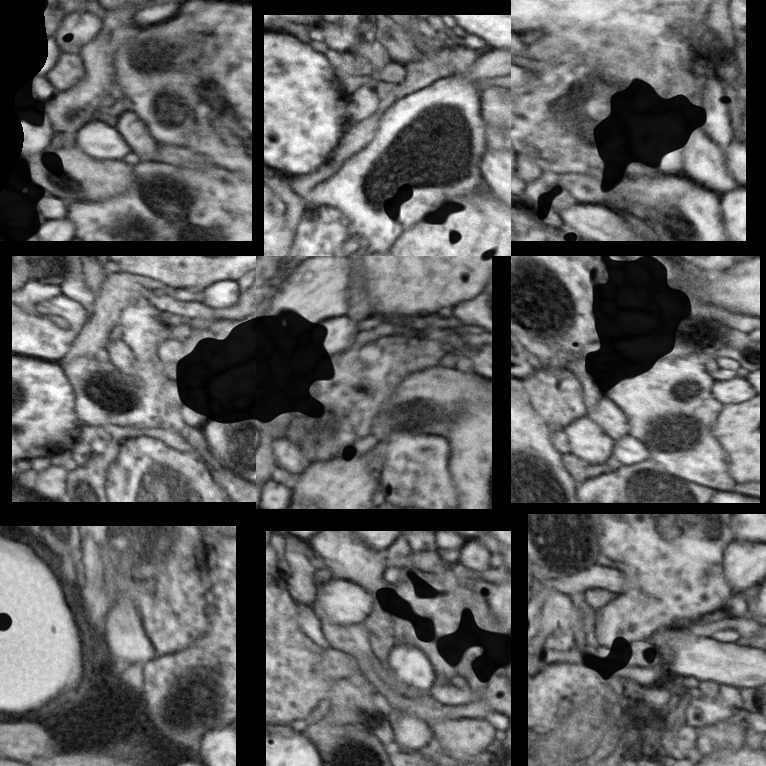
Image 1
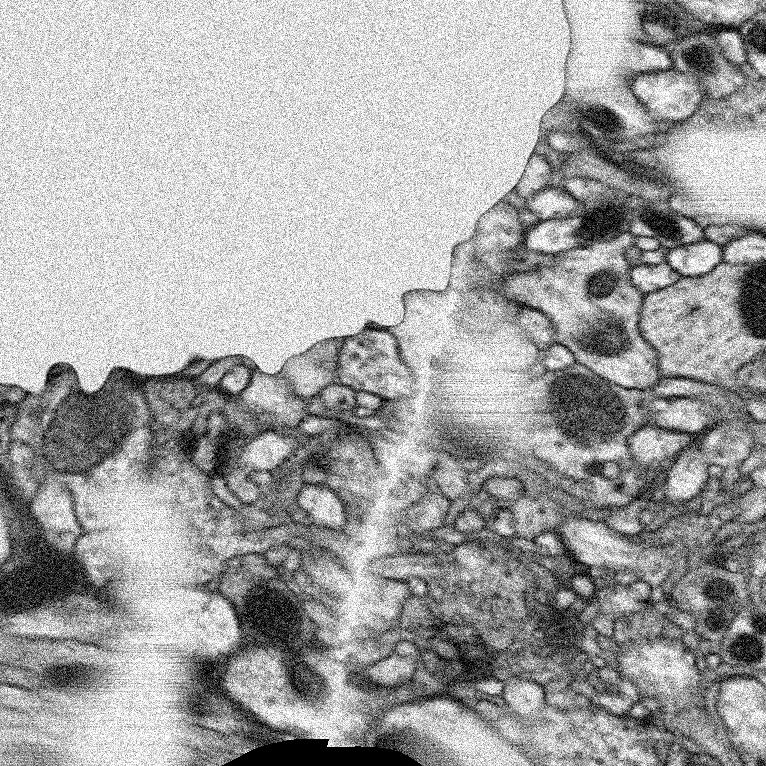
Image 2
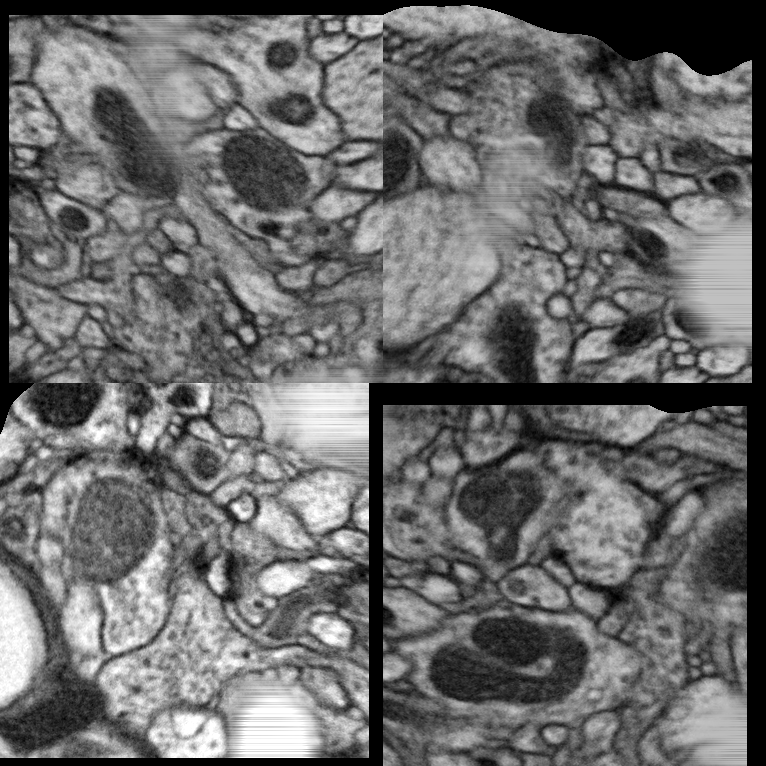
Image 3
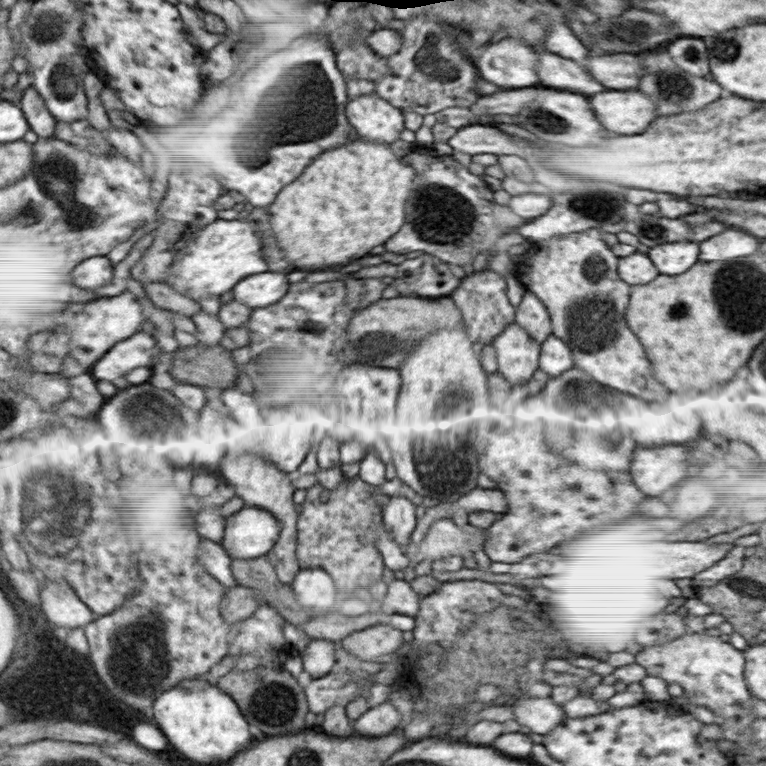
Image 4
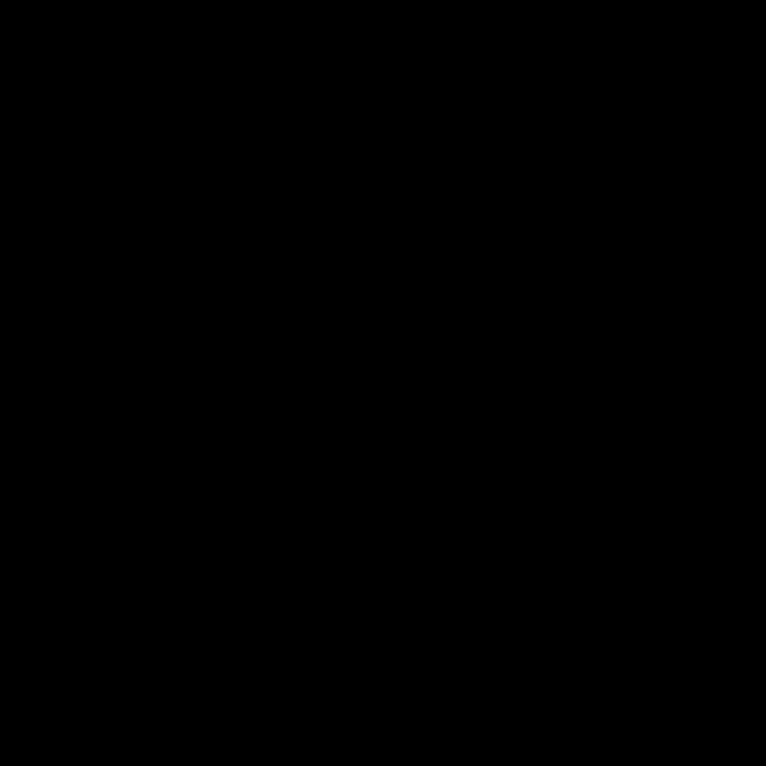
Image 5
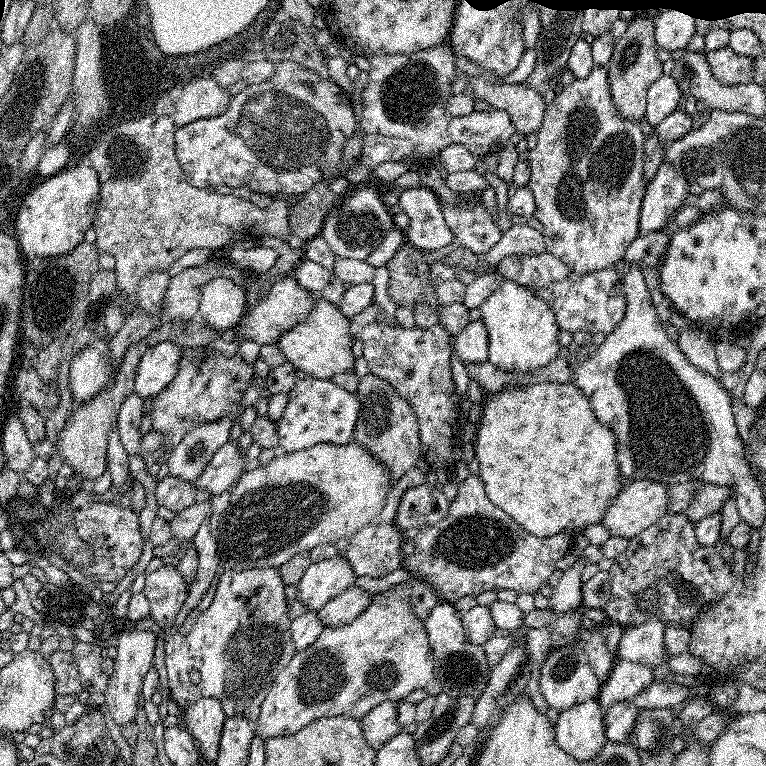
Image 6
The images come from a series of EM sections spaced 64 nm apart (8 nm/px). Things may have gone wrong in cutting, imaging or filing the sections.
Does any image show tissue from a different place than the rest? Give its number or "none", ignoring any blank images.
none

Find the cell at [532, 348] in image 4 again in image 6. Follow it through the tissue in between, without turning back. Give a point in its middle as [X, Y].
[319, 583]

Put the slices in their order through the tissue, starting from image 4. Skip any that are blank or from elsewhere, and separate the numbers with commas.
4, 1, 6, 2, 3

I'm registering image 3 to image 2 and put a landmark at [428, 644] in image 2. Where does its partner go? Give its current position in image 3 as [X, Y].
[98, 364]

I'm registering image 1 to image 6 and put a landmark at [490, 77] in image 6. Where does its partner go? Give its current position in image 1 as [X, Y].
[88, 324]

